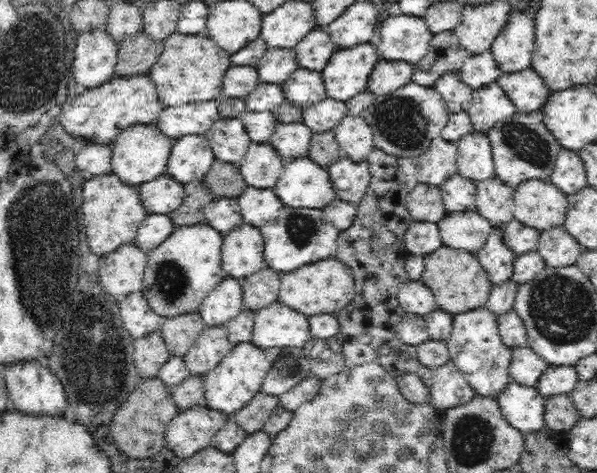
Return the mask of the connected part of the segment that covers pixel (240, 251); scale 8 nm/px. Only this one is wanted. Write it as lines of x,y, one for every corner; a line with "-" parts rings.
242,223
224,234
221,245
223,278
241,281
266,267
264,249
260,228
253,225

